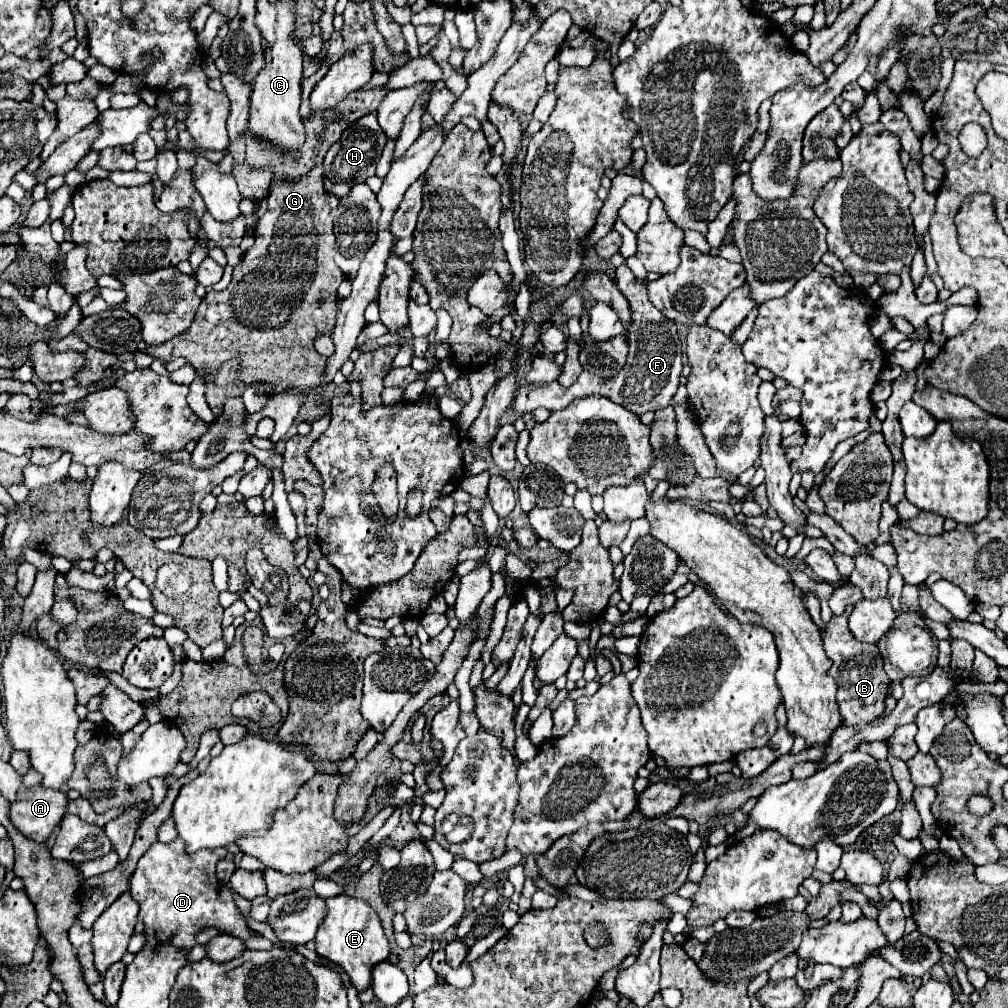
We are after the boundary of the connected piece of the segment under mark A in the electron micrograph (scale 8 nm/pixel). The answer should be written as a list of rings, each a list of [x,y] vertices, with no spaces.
[[[22,786],[10,808],[10,820],[28,838],[46,842],[68,810],[68,796],[54,788]]]

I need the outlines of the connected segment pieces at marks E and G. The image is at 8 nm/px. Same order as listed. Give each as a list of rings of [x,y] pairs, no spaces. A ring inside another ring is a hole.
[[[346,894],[328,898],[326,904],[328,916],[324,918],[324,926],[320,926],[320,932],[316,934],[316,952],[328,962],[338,964],[350,976],[354,988],[358,992],[364,992],[372,986],[372,968],[384,962],[390,954],[380,918],[364,900]]]
[[[316,164],[308,174],[300,176],[298,180],[278,180],[278,182],[270,188],[270,194],[268,194],[266,200],[268,200],[268,210],[264,212],[264,216],[258,220],[258,224],[256,224],[256,228],[254,228],[254,244],[246,250],[246,254],[244,254],[244,258],[240,260],[240,264],[234,266],[232,282],[230,282],[222,292],[210,290],[210,292],[202,298],[202,304],[200,304],[200,308],[198,308],[198,312],[196,312],[196,318],[194,318],[194,322],[192,322],[192,326],[190,326],[188,332],[184,332],[184,334],[180,334],[180,336],[174,336],[172,340],[164,342],[162,346],[148,346],[148,348],[146,348],[146,354],[154,356],[154,358],[160,360],[162,364],[166,364],[166,362],[170,362],[170,360],[174,360],[174,358],[180,358],[180,356],[186,358],[186,362],[196,370],[196,376],[202,378],[204,384],[206,384],[206,400],[208,400],[210,410],[214,412],[214,418],[218,418],[218,416],[224,412],[226,400],[230,400],[230,398],[240,398],[240,396],[242,396],[246,384],[252,386],[258,396],[268,396],[268,398],[270,398],[270,396],[282,394],[282,392],[286,392],[286,390],[300,390],[300,392],[306,396],[306,394],[310,394],[310,390],[316,388],[316,384],[320,382],[320,376],[322,376],[322,372],[324,372],[324,366],[326,366],[326,358],[322,358],[322,356],[316,354],[316,350],[314,350],[314,340],[316,340],[316,336],[326,336],[326,334],[330,334],[330,332],[334,330],[336,312],[338,312],[338,306],[336,306],[336,288],[338,288],[340,282],[344,280],[344,272],[342,272],[342,270],[336,266],[336,262],[334,262],[336,238],[334,238],[334,232],[332,232],[332,210],[338,206],[338,198],[336,198],[334,194],[328,194],[328,192],[324,190],[324,184],[322,184],[322,164]],[[232,358],[236,358],[236,360],[240,362],[240,374],[238,374],[240,386],[238,386],[238,384],[232,384],[232,386],[226,386],[226,388],[216,386],[216,376],[218,376],[222,364],[228,362],[228,360],[232,360]]]

